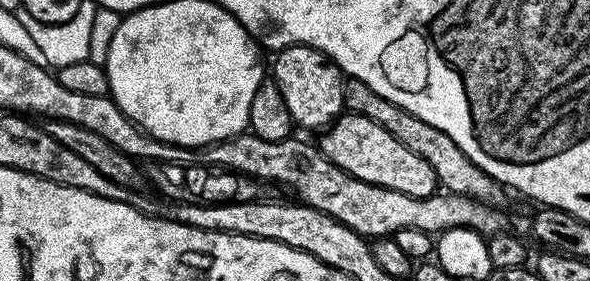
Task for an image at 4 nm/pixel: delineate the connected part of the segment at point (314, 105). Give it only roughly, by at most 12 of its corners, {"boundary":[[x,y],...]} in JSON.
{"boundary":[[321,49],[275,54],[297,126],[323,130],[344,107],[345,74]]}

